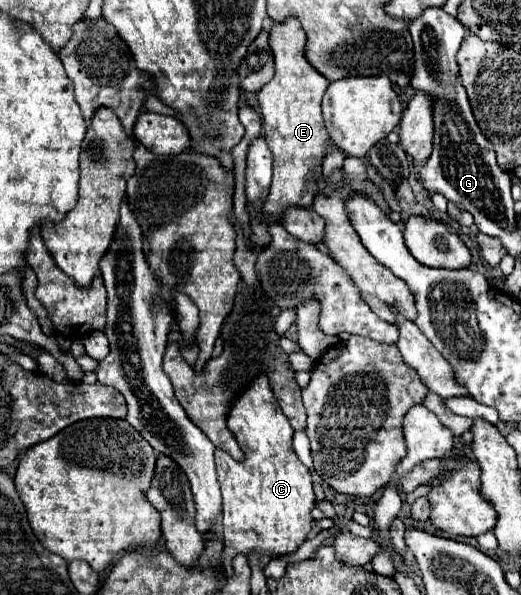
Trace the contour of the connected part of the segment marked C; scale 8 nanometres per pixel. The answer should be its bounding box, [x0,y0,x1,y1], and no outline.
[216,375,316,577]

